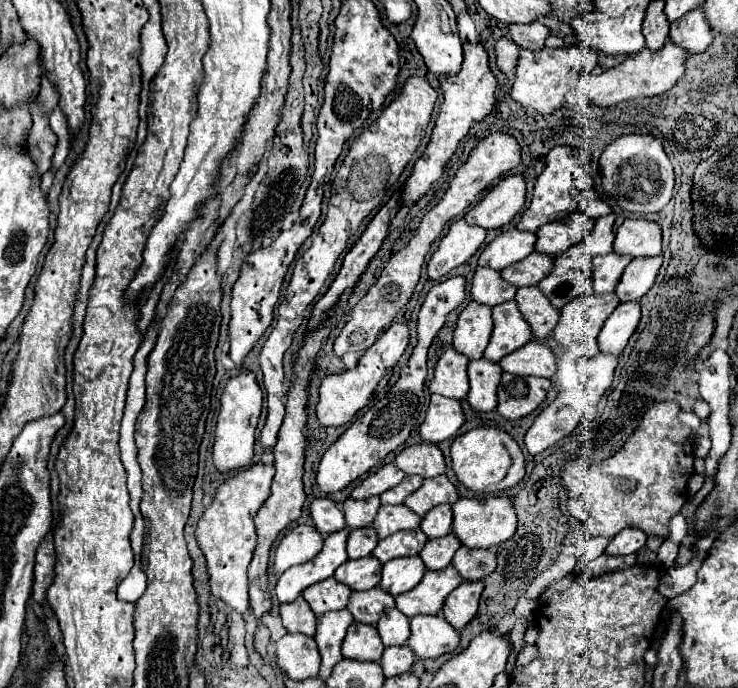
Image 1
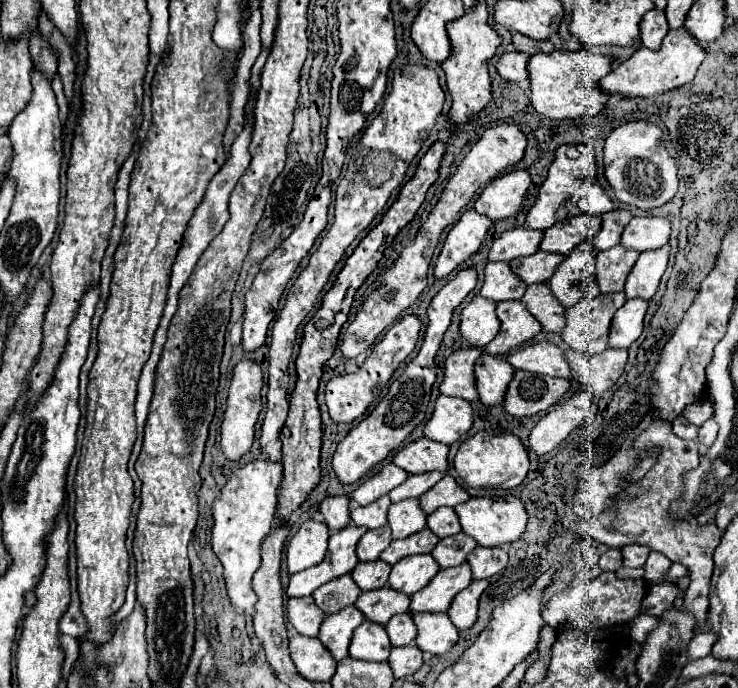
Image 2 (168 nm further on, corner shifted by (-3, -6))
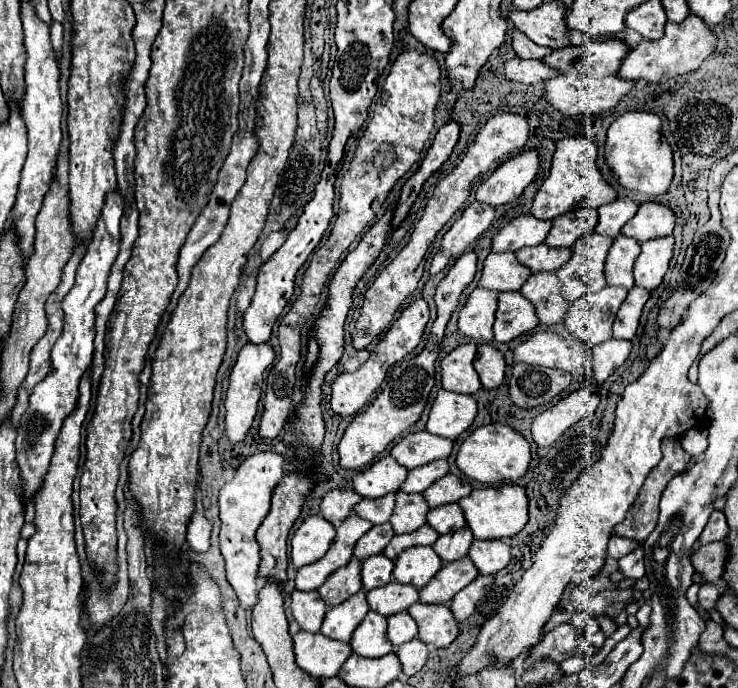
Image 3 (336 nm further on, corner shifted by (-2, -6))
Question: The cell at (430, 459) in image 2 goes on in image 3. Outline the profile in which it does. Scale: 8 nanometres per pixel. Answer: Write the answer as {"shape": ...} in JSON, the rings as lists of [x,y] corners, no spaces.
{"shape":[[[415,431],[415,433],[405,435],[391,449],[391,455],[403,467],[415,469],[437,459],[447,459],[451,449],[453,449],[453,441],[439,435],[431,435],[429,431]]]}

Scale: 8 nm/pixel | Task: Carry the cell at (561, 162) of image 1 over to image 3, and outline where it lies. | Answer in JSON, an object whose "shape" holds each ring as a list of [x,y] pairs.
{"shape":[[[583,135],[581,137],[565,137],[565,139],[557,141],[549,177],[537,191],[531,213],[537,219],[555,219],[567,211],[581,209],[581,207],[599,209],[601,205],[607,205],[615,199],[617,199],[617,191],[603,179],[603,175],[597,167],[595,141],[589,137],[583,137]]]}

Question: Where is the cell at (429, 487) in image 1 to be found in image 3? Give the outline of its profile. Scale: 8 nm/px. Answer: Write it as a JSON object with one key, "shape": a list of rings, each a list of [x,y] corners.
{"shape":[[[447,473],[443,479],[435,481],[423,495],[425,495],[429,507],[435,509],[435,507],[439,507],[439,505],[455,503],[455,501],[459,501],[461,497],[467,497],[467,495],[471,493],[471,489],[473,489],[473,487],[471,487],[465,479]]]}

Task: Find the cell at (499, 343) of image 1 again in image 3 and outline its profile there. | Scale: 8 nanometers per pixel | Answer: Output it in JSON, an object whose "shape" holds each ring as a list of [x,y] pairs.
{"shape":[[[505,291],[499,293],[499,309],[495,319],[495,341],[505,343],[511,341],[533,327],[539,325],[535,315],[535,307],[519,293],[519,291]]]}

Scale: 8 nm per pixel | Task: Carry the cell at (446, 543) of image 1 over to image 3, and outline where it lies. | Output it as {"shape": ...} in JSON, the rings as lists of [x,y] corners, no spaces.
{"shape":[[[463,527],[459,531],[455,531],[455,533],[441,535],[435,541],[433,549],[437,551],[437,555],[445,563],[449,563],[449,561],[457,561],[457,559],[465,557],[467,551],[469,551],[469,547],[471,547],[471,543],[473,543],[473,535],[471,535],[471,531],[467,527]]]}

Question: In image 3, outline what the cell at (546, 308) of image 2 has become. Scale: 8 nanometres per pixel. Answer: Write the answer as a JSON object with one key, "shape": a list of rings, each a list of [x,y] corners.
{"shape":[[[533,273],[527,283],[523,283],[521,293],[535,305],[537,317],[543,325],[559,323],[569,309],[569,301],[563,297],[555,273]]]}

